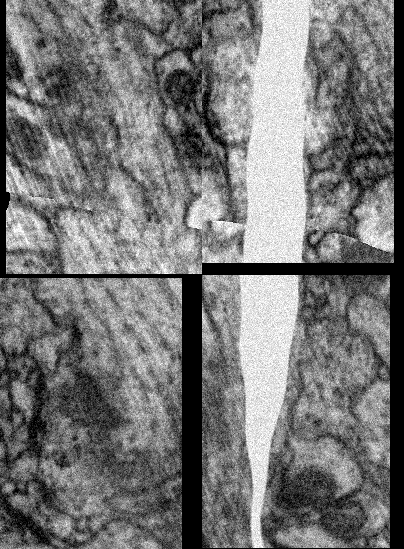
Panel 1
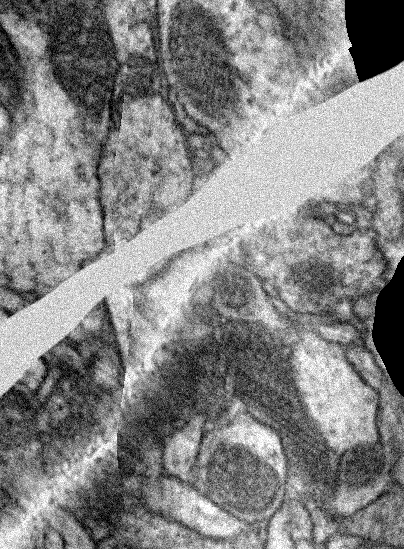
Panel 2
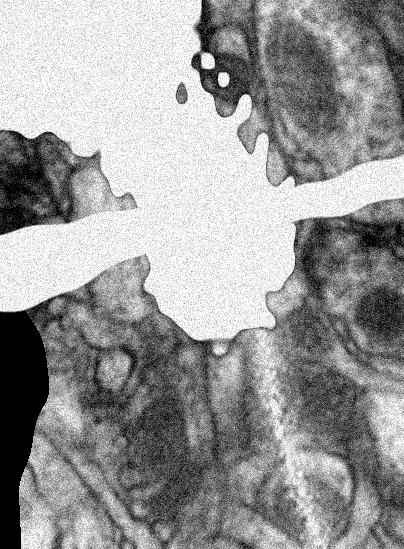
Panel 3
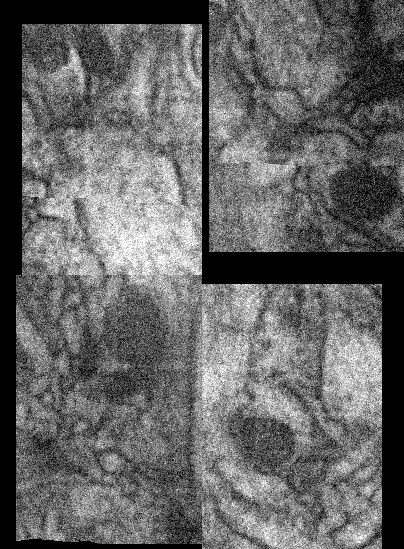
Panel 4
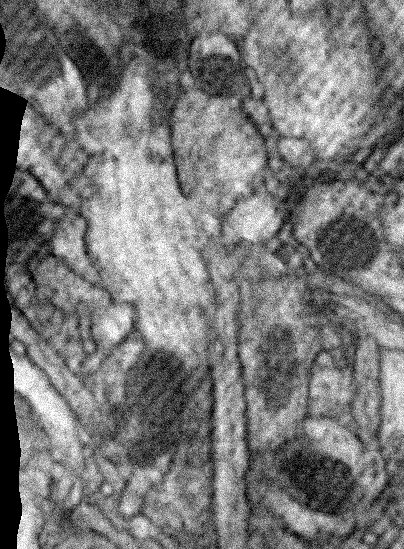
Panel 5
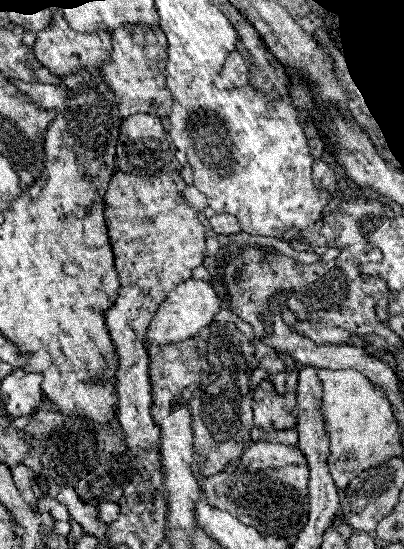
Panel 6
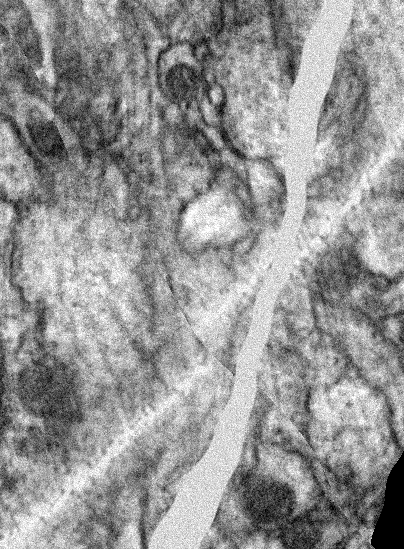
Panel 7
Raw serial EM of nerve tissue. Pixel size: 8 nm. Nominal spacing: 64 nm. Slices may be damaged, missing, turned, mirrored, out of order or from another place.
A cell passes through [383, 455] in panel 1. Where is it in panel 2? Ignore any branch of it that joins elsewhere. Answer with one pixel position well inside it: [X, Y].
[344, 410]

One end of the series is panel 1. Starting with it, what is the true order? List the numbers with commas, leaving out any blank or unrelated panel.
1, 7, 4, 5, 6, 3, 2

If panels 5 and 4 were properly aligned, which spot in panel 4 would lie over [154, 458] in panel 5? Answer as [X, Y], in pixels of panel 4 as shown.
[132, 395]

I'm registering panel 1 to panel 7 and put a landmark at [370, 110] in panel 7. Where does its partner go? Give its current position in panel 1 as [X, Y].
[364, 77]

